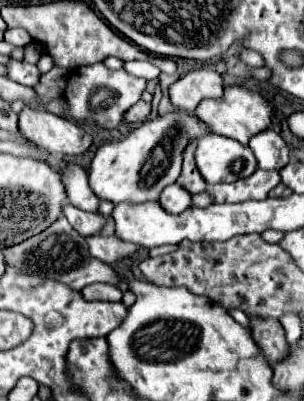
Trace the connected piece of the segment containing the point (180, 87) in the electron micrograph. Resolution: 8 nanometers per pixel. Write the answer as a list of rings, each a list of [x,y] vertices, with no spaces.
[[[209,68],[193,70],[169,88],[169,96],[175,108],[193,112],[203,98],[223,96],[223,76]]]

